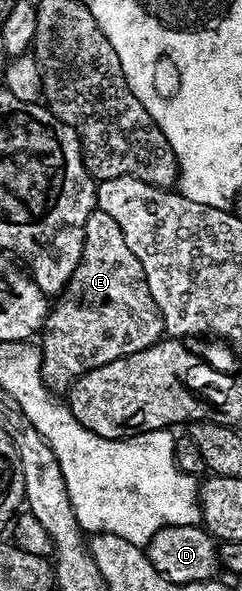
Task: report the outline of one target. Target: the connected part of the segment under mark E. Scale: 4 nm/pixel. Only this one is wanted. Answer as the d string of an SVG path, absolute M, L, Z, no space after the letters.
M98 210L91 212L89 222L85 222L83 253L77 270L48 311L45 327L41 332L43 381L55 390L70 389L75 379L89 370L105 366L122 356L137 354L150 344L158 344L164 332L159 307L157 302L153 302L153 294L149 294L145 270L141 262L137 262L133 250L125 246L125 234L121 234L121 226L117 226L117 222L109 218L109 214Z

